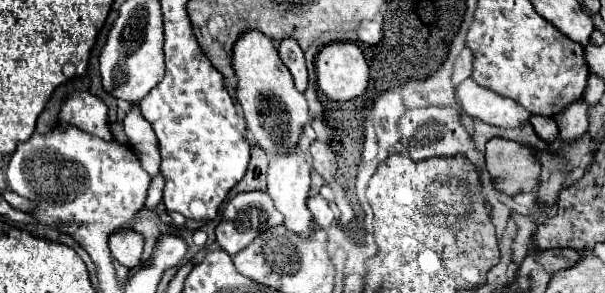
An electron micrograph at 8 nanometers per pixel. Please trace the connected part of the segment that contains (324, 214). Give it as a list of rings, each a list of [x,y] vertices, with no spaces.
[[[314,195],[314,197],[308,199],[308,209],[312,211],[316,225],[322,227],[322,229],[328,229],[328,227],[336,221],[336,217],[334,217],[334,213],[332,213],[328,201],[322,199],[320,195]]]

